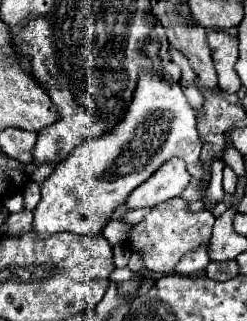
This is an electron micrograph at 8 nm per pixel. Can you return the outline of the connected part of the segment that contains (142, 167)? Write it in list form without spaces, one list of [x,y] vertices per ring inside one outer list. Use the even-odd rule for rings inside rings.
[[[162,27],[154,29],[154,35],[150,35],[146,55],[152,59],[152,73],[142,75],[126,123],[122,123],[114,135],[106,135],[106,139],[90,139],[90,143],[82,143],[82,147],[78,147],[66,163],[60,163],[42,183],[42,199],[34,209],[30,229],[40,239],[46,239],[56,231],[98,235],[106,225],[106,215],[110,215],[118,203],[124,203],[132,189],[146,181],[148,175],[174,155],[186,159],[192,177],[204,179],[206,171],[200,161],[202,141],[196,129],[196,113],[188,105],[180,85],[162,79],[162,69],[168,61],[168,39]]]

